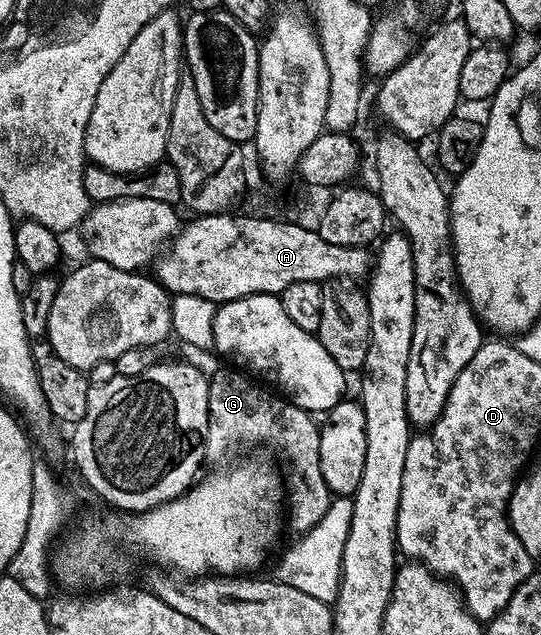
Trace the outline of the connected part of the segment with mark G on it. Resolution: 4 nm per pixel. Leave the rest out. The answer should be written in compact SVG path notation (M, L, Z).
M230 367L209 376L206 459L218 465L225 460L222 459L225 455L241 447L258 447L261 443L279 451L286 462L284 507L288 512L288 527L289 530L291 527L298 531L294 533L305 533L316 525L316 521L320 521L320 517L324 517L324 513L328 513L328 505L332 502L324 473L320 473L319 424L311 412L300 409L269 386L255 381L249 374Z

